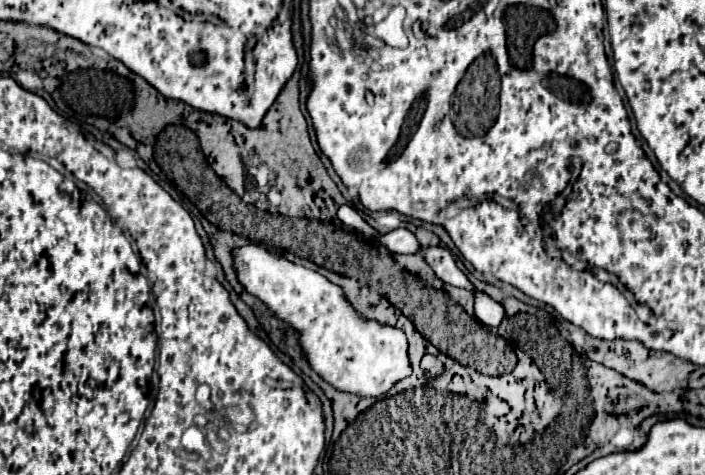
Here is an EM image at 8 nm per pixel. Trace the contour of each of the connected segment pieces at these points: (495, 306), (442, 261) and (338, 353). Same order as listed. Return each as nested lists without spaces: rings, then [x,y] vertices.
[[[476,291],[474,311],[476,311],[476,319],[490,327],[498,327],[500,321],[504,319],[504,307],[500,303],[496,303],[494,299],[490,299],[488,295],[478,293],[478,291]]]
[[[422,247],[420,249],[422,257],[426,263],[434,263],[434,273],[450,285],[456,287],[466,287],[470,291],[474,291],[474,285],[468,281],[468,277],[456,267],[456,261],[452,259],[450,251],[444,247]]]
[[[248,243],[244,247],[232,249],[234,269],[238,275],[240,285],[254,297],[258,297],[272,317],[282,319],[286,325],[298,331],[298,343],[302,347],[302,353],[310,367],[334,389],[352,393],[358,397],[382,397],[386,391],[390,391],[398,381],[412,375],[412,365],[408,359],[408,337],[402,329],[378,323],[374,319],[364,319],[346,299],[342,287],[328,281],[324,275],[320,275],[314,269],[296,265],[288,261],[284,255],[270,253],[264,245]]]

